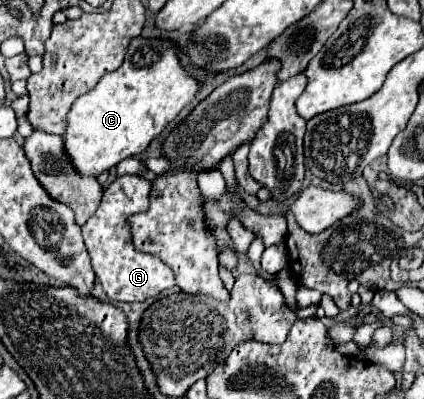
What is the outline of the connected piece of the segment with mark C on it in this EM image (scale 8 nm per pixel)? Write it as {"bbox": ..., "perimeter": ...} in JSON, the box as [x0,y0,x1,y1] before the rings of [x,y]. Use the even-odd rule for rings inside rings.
{"bbox":[64,38,200,176],"perimeter":[[[134,38],[120,70],[106,74],[98,86],[80,96],[66,116],[64,152],[82,176],[100,176],[130,156],[142,154],[148,144],[190,104],[200,90],[182,66],[172,42]]]}

